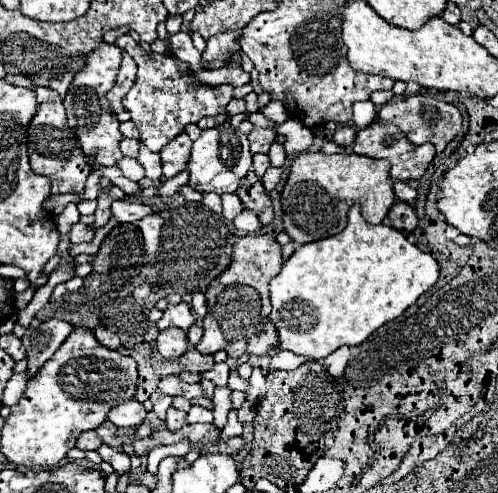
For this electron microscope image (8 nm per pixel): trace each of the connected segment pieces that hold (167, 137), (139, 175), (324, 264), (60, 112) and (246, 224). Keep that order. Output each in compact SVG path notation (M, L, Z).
M123 34L115 42L121 50L133 54L133 60L139 66L135 86L129 90L127 98L123 100L125 110L131 114L131 120L135 122L141 142L151 150L151 152L161 152L165 144L169 144L175 136L179 136L187 124L197 124L203 116L217 116L225 110L225 106L233 98L233 86L231 84L221 84L221 86L207 86L201 84L199 80L193 82L191 78L195 76L195 70L169 54L157 54L157 52L145 52L139 48L139 44L129 36Z
M121 158L121 160L117 162L117 166L119 166L119 170L123 172L123 176L129 178L129 180L133 180L133 182L141 182L141 180L145 178L143 166L141 166L137 160L133 160L133 158Z
M353 206L349 210L349 224L347 228L337 234L337 236L331 236L331 238L325 238L325 240L319 240L319 242L311 242L311 244L303 244L299 250L293 252L293 256L283 264L281 272L271 280L269 284L269 290L271 290L271 304L273 304L273 310L269 314L269 320L271 324L275 326L277 334L279 334L279 348L281 350L291 350L295 354L301 354L301 356L307 356L311 360L323 360L327 358L331 352L335 352L337 348L341 346L359 346L363 344L379 326L383 326L385 322L389 320L395 320L397 316L401 316L423 292L427 292L439 278L439 266L437 266L437 260L431 256L431 254L425 254L421 252L415 244L411 244L407 240L407 236L391 226L385 226L385 224L379 224L379 226L373 226L369 224L363 214L361 214L361 206Z
M35 88L35 94L37 94L37 102L39 102L39 114L35 114L35 118L31 120L31 126L27 130L31 168L37 174L51 178L53 194L73 192L73 194L81 196L85 190L85 180L93 170L93 162L89 162L87 154L83 154L75 132L67 124L63 98L59 94L55 94L55 90L49 90L49 88Z
M243 210L243 212L233 220L233 224L235 224L237 230L243 230L243 232L247 232L247 234L253 234L253 232L257 232L257 230L261 228L259 218L255 218L255 214L251 214L249 210Z

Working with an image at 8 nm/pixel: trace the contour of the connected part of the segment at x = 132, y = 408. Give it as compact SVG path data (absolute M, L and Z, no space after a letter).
M137 400L125 402L123 406L113 406L109 412L109 420L119 426L119 428L131 428L131 426L141 426L143 420L147 416L147 410L143 408L143 404L139 404Z

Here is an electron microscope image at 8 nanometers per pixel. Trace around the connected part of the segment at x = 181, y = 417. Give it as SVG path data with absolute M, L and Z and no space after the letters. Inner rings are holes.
M171 406L167 410L167 420L165 420L167 422L167 428L169 430L179 430L185 424L185 416L187 416L185 412L181 412L181 410L177 410L177 408Z

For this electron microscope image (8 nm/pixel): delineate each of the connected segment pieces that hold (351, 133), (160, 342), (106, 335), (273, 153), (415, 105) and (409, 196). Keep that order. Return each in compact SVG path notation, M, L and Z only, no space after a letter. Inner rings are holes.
M341 126L333 134L333 142L339 146L351 146L353 140L355 140L355 128L351 128L351 126Z
M163 330L159 332L157 338L157 348L161 352L163 358L179 358L189 350L189 340L187 340L187 332L183 330Z
M103 326L95 328L95 336L97 336L97 340L99 340L103 346L107 346L107 348L119 348L119 346L121 346L119 336L117 336L115 332L103 328Z
M273 142L273 144L271 144L269 158L271 158L271 164L273 164L273 166L283 166L283 164L285 164L287 154L285 154L285 150L283 150L283 146L281 146L279 142Z
M409 96L401 102L387 102L379 108L377 118L383 122L391 122L391 124L399 126L405 132L405 136L417 146L431 142L437 148L437 152L443 152L445 146L459 134L461 122L463 122L457 106L443 102L443 100L437 100L433 96Z
M395 182L395 194L397 194L397 200L401 202L407 202L407 204L413 204L415 198L417 198L417 190L409 188L405 182Z

